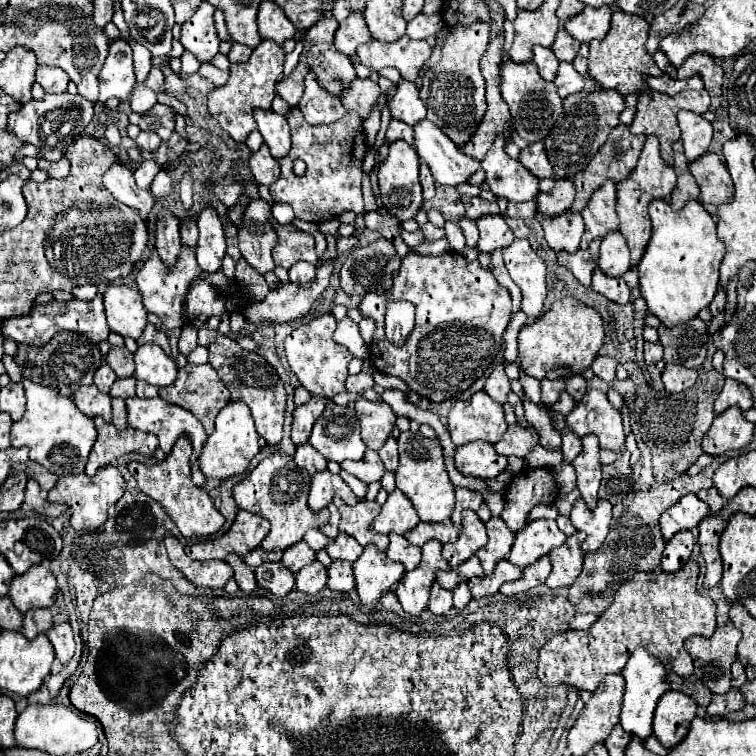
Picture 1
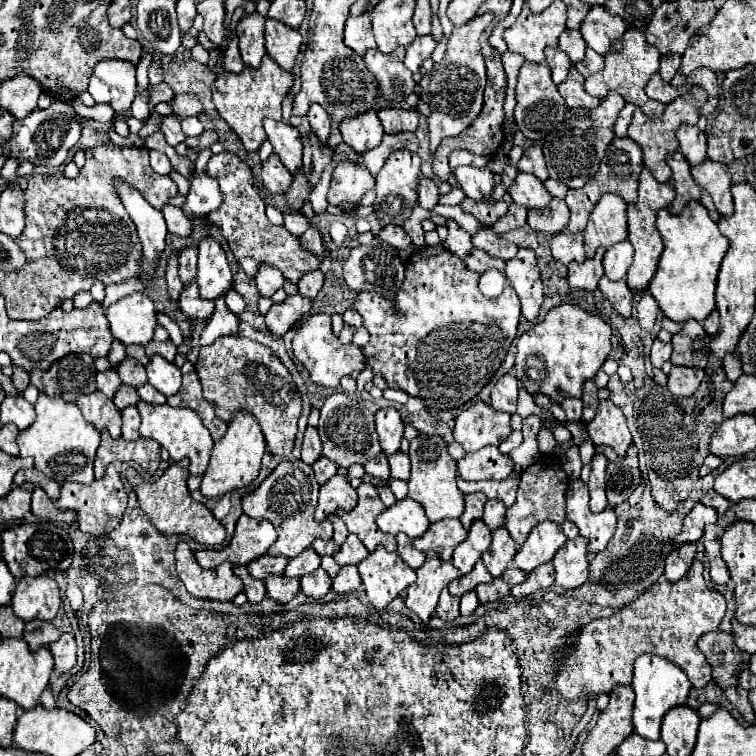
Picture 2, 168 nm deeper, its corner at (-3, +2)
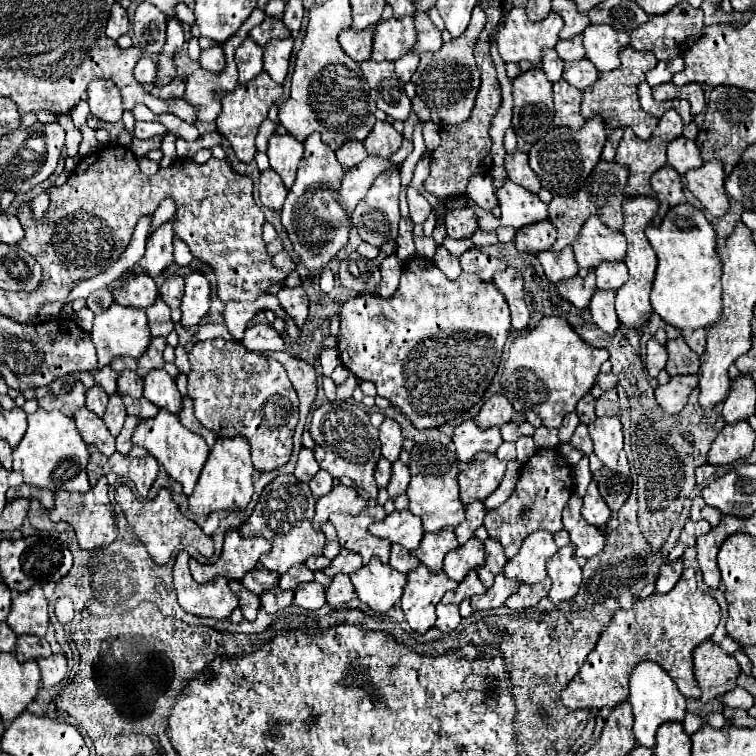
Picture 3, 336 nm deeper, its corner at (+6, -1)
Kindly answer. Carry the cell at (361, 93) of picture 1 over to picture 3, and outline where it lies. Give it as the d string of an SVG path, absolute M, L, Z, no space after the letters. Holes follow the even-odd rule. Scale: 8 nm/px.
M348 141L344 147L340 147L336 151L336 155L338 155L338 161L344 167L344 171L356 167L358 163L362 163L368 157L368 153L360 141Z

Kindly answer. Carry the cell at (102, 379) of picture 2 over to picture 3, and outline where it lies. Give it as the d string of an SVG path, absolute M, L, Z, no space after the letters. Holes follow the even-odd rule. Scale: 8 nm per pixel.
M94 385L92 389L86 391L86 407L92 413L96 413L98 417L102 417L104 411L106 411L106 405L108 405L108 395L102 391L102 387Z

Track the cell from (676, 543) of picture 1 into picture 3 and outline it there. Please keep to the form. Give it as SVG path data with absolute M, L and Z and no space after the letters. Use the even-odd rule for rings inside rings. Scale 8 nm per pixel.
M682 561L664 563L660 567L660 575L658 575L658 581L656 581L656 593L668 593L668 591L672 591L674 585L678 583L682 571L684 571Z

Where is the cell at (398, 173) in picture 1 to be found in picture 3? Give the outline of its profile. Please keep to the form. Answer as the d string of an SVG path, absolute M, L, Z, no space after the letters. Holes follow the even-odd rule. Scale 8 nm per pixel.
M386 171L376 177L368 195L356 205L352 213L352 225L356 227L362 241L370 245L384 245L398 237L398 195L400 195L400 173Z

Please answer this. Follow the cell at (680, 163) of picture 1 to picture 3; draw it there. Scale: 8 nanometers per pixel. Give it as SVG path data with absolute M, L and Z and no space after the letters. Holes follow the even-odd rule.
M668 165L652 175L650 185L656 191L656 199L658 199L658 205L660 205L658 207L658 215L652 221L658 227L662 223L662 219L664 219L664 215L668 213L668 209L684 203L686 197L684 197L684 191L682 191L680 175Z

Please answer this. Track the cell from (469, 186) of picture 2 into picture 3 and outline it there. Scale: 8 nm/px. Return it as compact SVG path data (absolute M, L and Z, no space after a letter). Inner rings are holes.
M488 173L482 175L474 175L468 181L466 187L466 197L472 199L474 203L478 203L482 209L490 211L494 207L498 207L498 199L496 199L496 187L492 183L492 177Z

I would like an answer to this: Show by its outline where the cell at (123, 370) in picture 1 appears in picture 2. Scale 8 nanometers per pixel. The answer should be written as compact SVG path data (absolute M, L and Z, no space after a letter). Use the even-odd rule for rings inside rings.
M127 356L125 360L121 360L121 364L117 364L117 374L119 378L129 384L129 386L141 386L147 382L147 376L145 376L145 368L141 362L137 362L135 358Z

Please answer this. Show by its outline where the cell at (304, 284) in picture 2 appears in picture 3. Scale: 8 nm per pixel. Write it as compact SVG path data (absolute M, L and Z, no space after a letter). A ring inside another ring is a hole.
M282 287L276 297L278 297L280 307L292 317L296 327L302 329L302 325L306 321L306 315L308 315L308 297L306 297L306 291L302 287L294 287L294 289Z

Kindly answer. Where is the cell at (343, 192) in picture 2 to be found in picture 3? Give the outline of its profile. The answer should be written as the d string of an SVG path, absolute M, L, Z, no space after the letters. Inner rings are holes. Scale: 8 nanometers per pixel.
M370 155L364 159L364 163L346 171L344 179L342 179L340 193L338 193L340 203L352 213L354 207L360 203L360 199L364 199L364 195L368 193L376 177L388 169L398 169L398 165Z

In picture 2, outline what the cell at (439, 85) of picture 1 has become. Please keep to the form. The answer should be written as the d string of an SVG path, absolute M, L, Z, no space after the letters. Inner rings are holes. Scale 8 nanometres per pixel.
M487 12L483 16L475 16L463 26L453 28L449 38L449 46L441 64L435 64L429 74L425 74L419 82L421 98L429 104L429 136L431 136L431 150L439 146L445 136L461 134L481 112L483 108L483 90L485 90L485 64L481 54L479 36L483 30L493 22L493 14Z

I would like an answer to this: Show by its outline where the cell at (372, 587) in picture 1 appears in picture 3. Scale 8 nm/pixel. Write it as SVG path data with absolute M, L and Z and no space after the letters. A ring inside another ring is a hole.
M372 559L360 571L354 571L350 579L358 599L376 613L392 609L400 601L406 585L406 575L390 565L382 565L380 559Z

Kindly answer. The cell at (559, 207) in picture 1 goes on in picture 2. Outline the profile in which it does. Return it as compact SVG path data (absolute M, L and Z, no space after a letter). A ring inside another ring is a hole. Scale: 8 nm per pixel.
M553 198L549 208L543 208L541 212L533 208L527 214L527 224L539 232L549 232L549 234L561 232L565 230L567 222L569 222L569 208L561 198Z

